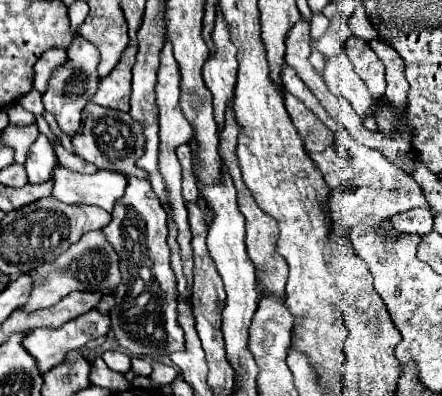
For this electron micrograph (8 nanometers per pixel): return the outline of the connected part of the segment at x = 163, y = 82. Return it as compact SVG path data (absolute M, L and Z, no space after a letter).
M165 41L165 47L161 51L161 67L157 73L157 105L159 105L159 171L161 177L165 179L165 187L169 187L169 209L173 211L173 221L177 223L179 235L179 247L181 247L181 257L185 259L185 277L189 277L189 283L193 283L193 249L191 249L191 231L189 231L189 215L187 215L187 207L185 207L185 199L181 197L181 165L177 161L175 149L183 143L189 143L189 139L193 137L193 127L189 125L189 121L183 117L181 109L179 109L179 67L173 59L173 51L171 51L171 43Z

